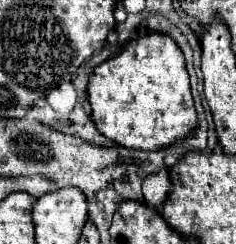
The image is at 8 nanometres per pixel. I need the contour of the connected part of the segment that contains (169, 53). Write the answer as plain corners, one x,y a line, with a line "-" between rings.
160,33
130,41
122,53
100,63
90,75
88,101
96,129
128,149
158,151
180,143
198,127
184,55
168,35

